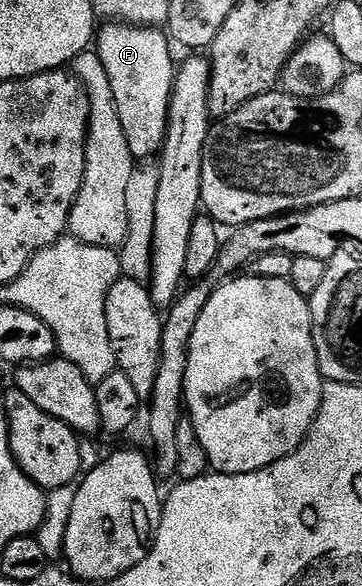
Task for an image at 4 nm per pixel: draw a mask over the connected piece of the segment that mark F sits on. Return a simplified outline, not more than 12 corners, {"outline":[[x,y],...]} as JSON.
{"outline":[[108,22],[94,50],[132,159],[159,157],[178,67],[160,28]]}

